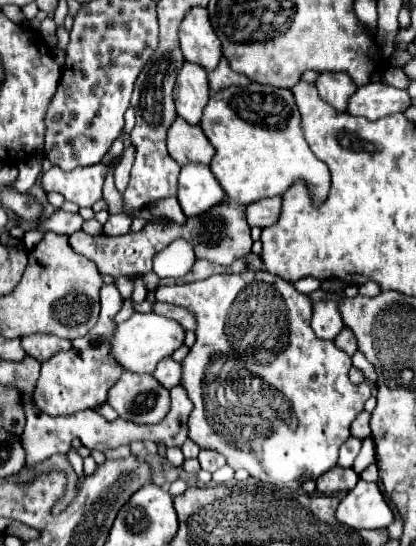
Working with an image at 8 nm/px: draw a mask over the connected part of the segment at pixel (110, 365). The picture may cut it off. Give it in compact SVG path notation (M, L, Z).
M105 284L101 288L101 314L93 330L87 336L73 340L73 348L69 352L59 352L41 364L41 376L37 388L33 392L35 404L49 416L75 414L81 410L93 410L107 402L109 386L113 386L121 374L123 366L111 354L111 338L115 334L115 316L123 306L123 298L115 284Z

